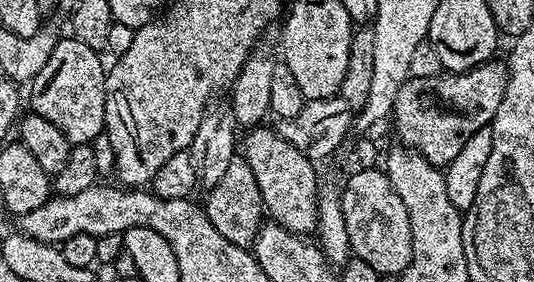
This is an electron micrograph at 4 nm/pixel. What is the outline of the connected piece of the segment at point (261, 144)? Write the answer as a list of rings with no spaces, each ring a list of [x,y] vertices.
[[[269,126],[250,128],[244,133],[243,159],[247,162],[247,166],[251,166],[251,174],[255,174],[255,182],[259,182],[259,194],[265,203],[268,219],[304,237],[316,233],[319,177],[317,178],[317,172],[313,169],[316,168],[314,161],[308,160],[299,149],[291,146],[291,142],[287,142],[287,138],[281,136],[280,131],[273,129],[272,132]]]

